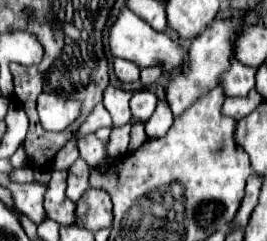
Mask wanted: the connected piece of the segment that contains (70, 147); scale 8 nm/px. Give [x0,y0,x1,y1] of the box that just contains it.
[53,141,79,169]

